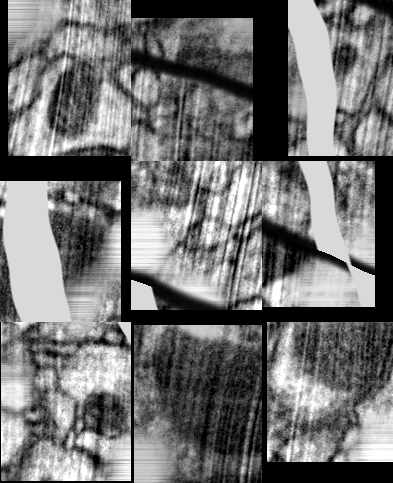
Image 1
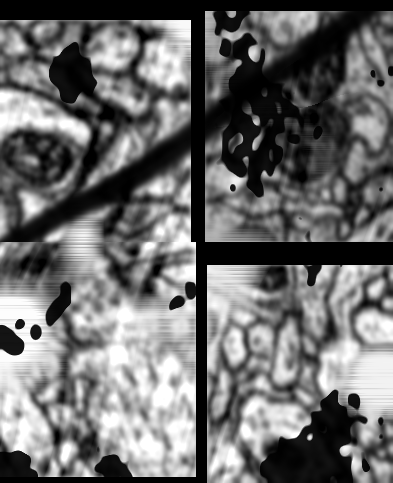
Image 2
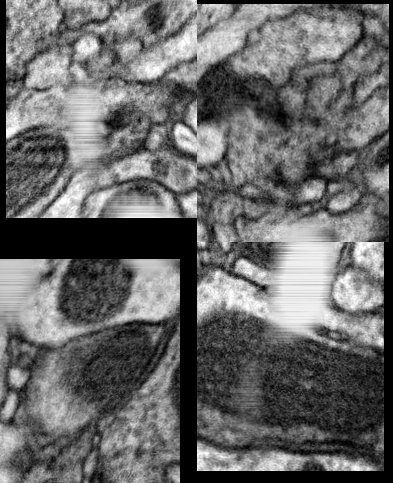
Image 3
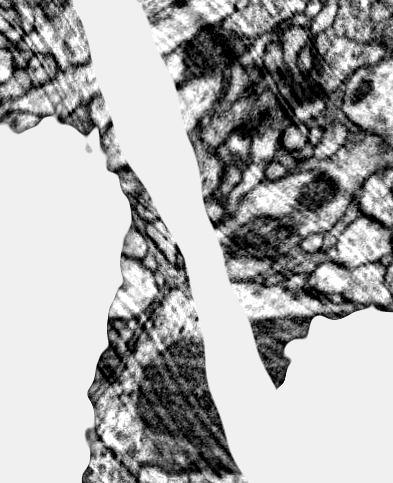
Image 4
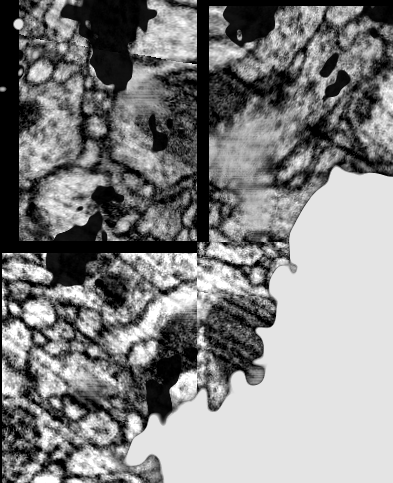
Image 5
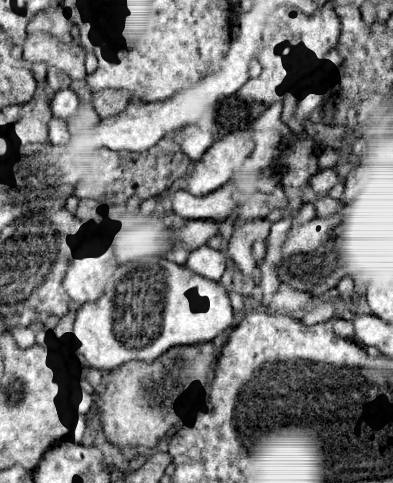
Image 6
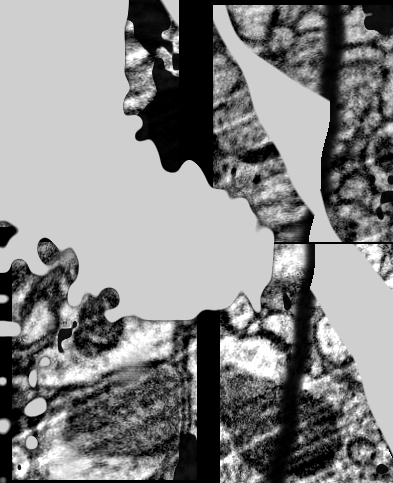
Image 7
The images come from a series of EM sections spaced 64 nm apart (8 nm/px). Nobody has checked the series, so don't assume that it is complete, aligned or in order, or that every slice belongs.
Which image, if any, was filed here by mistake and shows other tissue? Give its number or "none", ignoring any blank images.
2

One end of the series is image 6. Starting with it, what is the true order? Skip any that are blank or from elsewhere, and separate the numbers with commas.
6, 4, 3, 5, 1, 7

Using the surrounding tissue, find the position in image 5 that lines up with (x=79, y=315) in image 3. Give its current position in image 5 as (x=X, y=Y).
(x=142, y=61)

